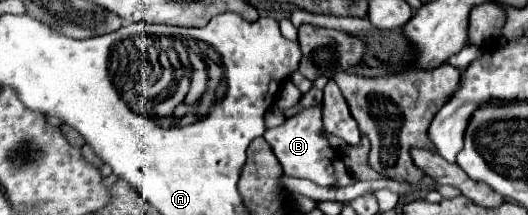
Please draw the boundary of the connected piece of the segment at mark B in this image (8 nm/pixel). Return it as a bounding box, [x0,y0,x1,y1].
[265,103,359,187]

